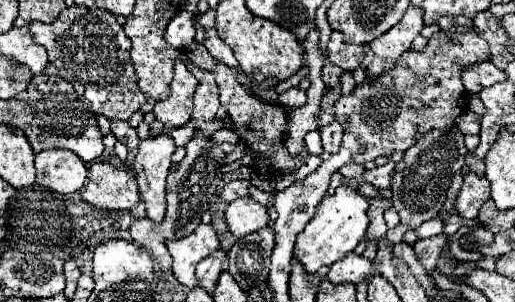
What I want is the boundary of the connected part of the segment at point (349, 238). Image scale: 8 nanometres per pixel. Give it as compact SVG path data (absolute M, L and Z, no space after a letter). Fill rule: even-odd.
M337 187L333 195L325 195L325 199L319 203L313 219L307 223L307 227L297 235L293 257L305 267L307 273L315 273L323 265L333 265L335 261L343 259L347 253L351 253L359 241L365 237L365 231L369 227L367 217L369 201L359 195L357 191L349 187Z

